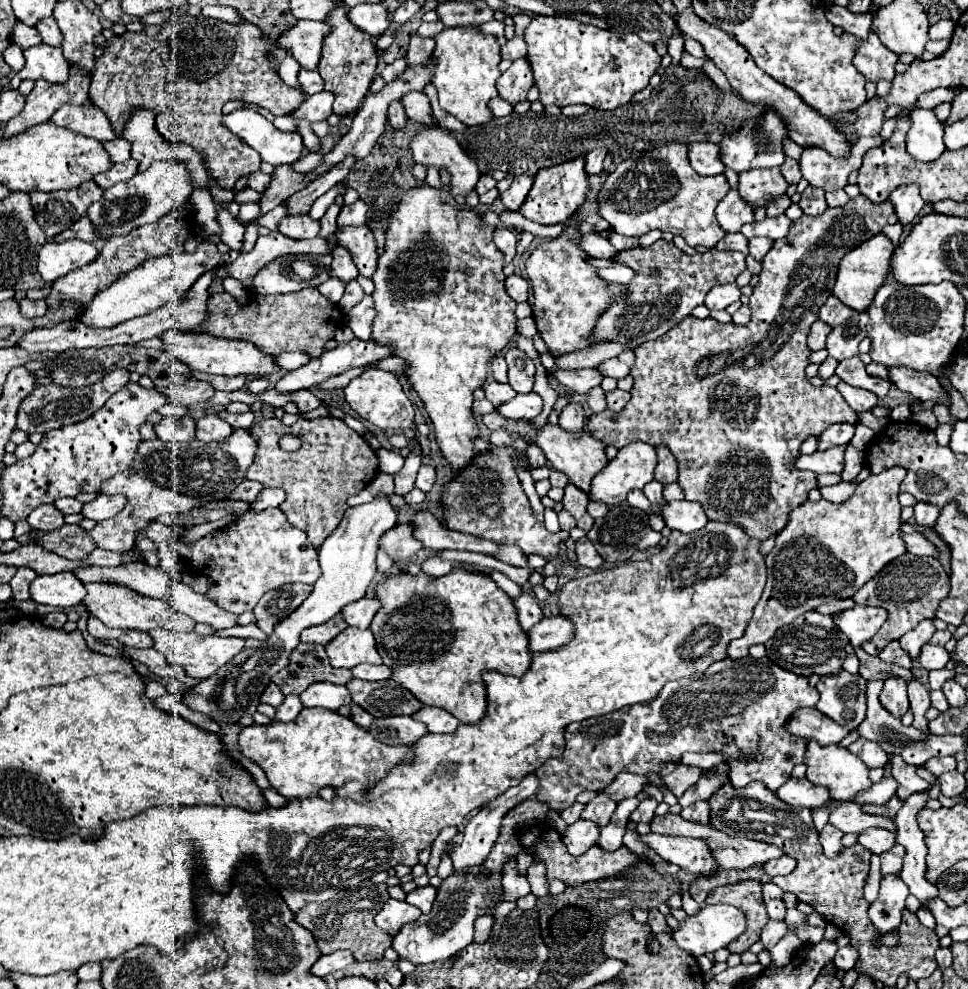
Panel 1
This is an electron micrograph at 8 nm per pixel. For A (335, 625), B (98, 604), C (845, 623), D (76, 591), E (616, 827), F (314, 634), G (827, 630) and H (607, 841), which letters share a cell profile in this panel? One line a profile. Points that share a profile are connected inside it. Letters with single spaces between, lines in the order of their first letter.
A F
B
C
D
E H
G

